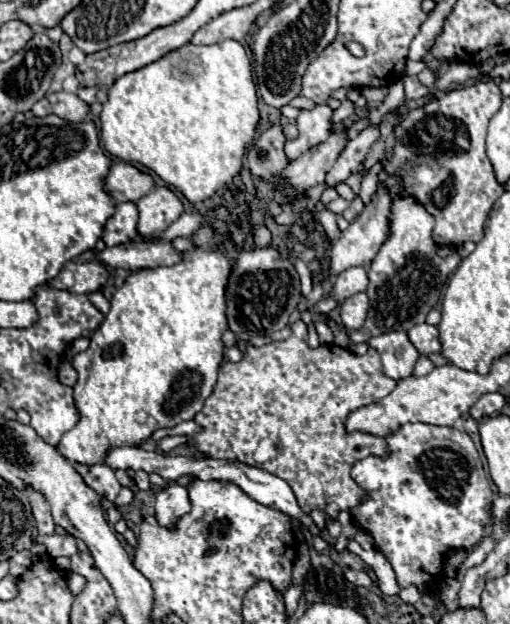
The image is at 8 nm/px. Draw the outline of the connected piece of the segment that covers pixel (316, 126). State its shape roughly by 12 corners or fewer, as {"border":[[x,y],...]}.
{"border":[[332,108],[300,110],[298,138],[286,142],[296,160],[332,132]]}

